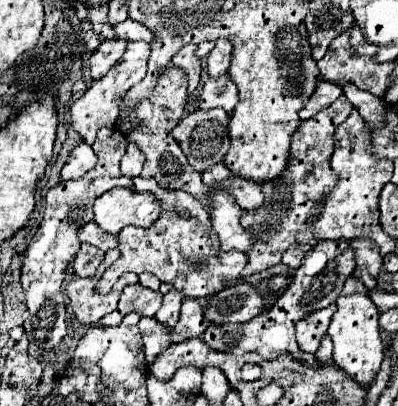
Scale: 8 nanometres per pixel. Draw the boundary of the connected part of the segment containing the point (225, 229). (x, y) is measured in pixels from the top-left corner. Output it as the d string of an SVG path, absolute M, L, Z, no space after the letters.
M224 191L214 193L208 199L208 207L212 227L220 237L220 249L246 253L248 247L252 247L252 235L248 235L248 231L242 231L240 227L240 215L244 213L244 209L236 207L236 203L232 203L232 197L224 195Z

